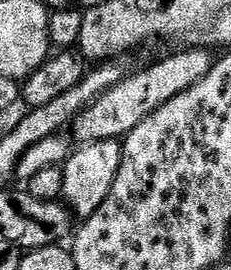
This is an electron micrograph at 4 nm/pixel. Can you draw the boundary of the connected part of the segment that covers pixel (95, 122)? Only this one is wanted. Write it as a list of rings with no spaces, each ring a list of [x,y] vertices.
[[[187,46],[182,49],[184,52],[175,52],[148,68],[143,68],[139,73],[128,74],[120,84],[108,89],[107,92],[92,101],[87,108],[84,108],[73,120],[75,136],[83,144],[92,144],[98,140],[119,140],[126,137],[149,114],[157,111],[165,102],[169,102],[197,83],[205,73],[210,70],[213,63],[213,56],[210,56],[208,49],[203,46]]]

